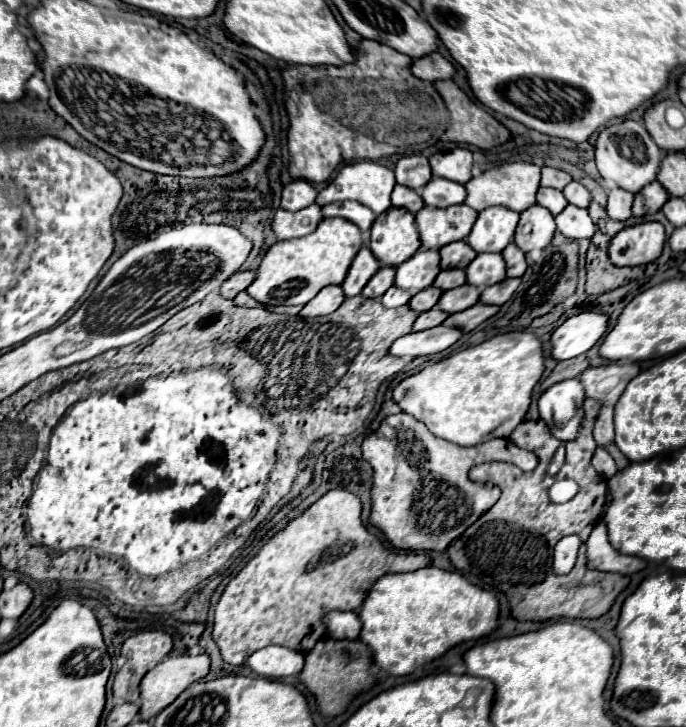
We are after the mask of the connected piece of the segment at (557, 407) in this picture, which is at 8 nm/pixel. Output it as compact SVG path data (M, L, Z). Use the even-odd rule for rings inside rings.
M566 379L556 385L552 385L542 397L538 399L540 417L552 427L552 433L560 439L572 439L578 433L578 427L582 423L584 411L584 387L578 379Z

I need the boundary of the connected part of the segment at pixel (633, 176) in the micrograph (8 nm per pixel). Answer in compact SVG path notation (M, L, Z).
M624 119L618 125L606 127L596 141L596 165L600 175L608 183L614 183L630 193L638 193L644 185L656 179L662 157L664 157L662 149L654 143L646 127L632 119Z

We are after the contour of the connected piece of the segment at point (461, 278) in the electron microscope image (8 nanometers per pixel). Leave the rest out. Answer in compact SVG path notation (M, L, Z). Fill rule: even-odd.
M446 269L446 271L440 271L436 281L434 281L434 287L442 289L442 291L448 291L452 287L460 287L466 283L466 271L464 269Z

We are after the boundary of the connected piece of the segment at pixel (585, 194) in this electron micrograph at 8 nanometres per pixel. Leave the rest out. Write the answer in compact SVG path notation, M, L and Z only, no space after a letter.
M572 181L572 183L568 183L566 187L564 187L564 197L568 199L568 203L572 203L572 205L578 205L578 207L588 207L590 205L590 201L592 201L592 197L590 197L590 191L582 185L582 183L578 183L578 181Z

